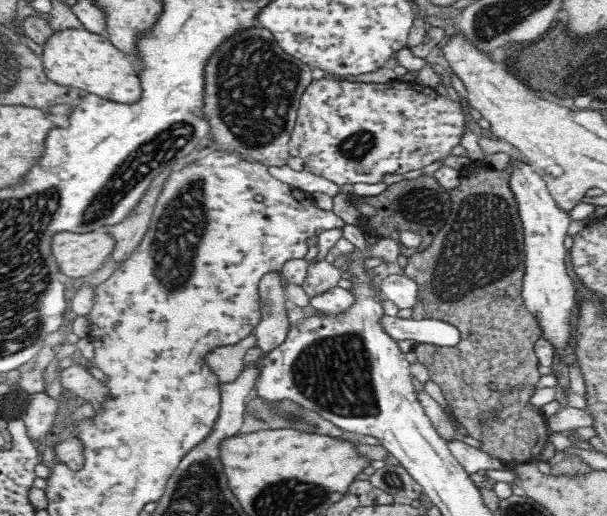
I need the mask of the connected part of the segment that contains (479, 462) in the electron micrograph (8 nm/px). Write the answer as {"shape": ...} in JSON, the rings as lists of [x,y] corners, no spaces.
{"shape":[[[457,439],[447,443],[450,452],[468,474],[489,472],[490,470],[510,471],[513,465],[503,464],[500,459],[492,457],[488,451],[474,448]]]}

